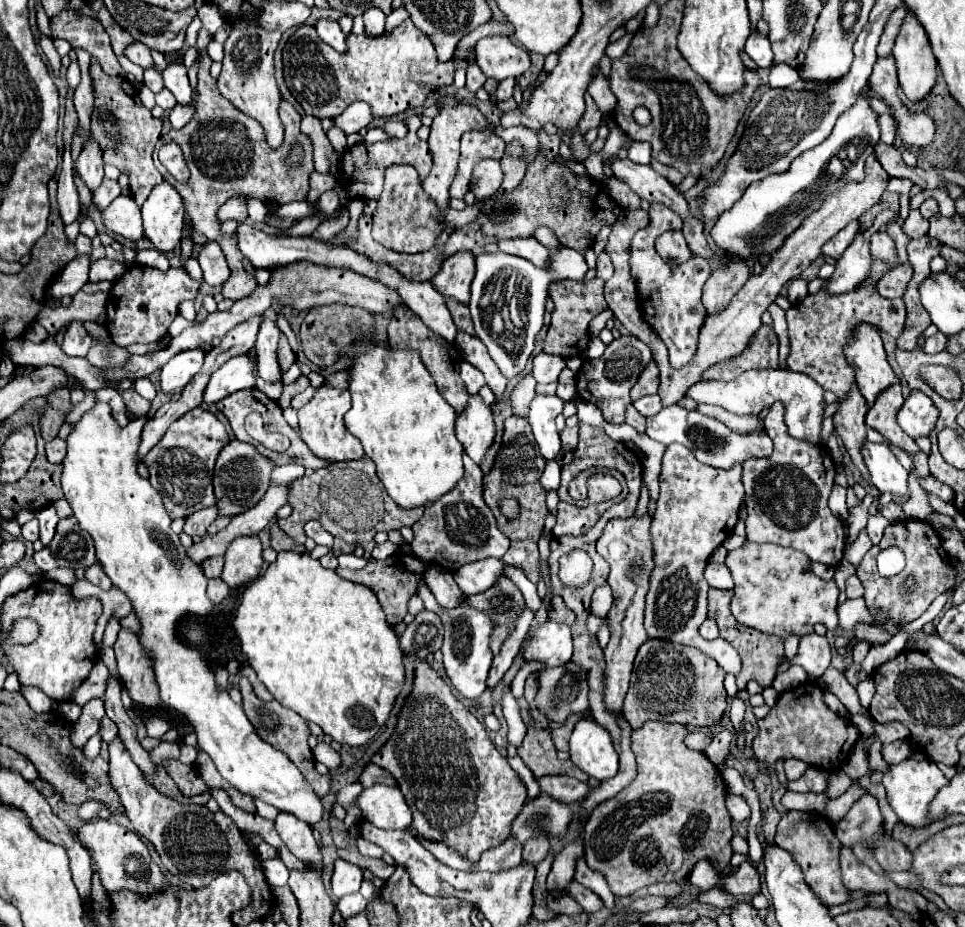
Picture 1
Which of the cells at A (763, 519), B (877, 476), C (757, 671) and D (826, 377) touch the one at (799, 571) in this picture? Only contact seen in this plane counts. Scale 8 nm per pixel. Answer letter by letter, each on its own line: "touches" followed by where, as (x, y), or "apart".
A: touches (783, 546)
B: apart
C: touches (749, 625)
D: apart

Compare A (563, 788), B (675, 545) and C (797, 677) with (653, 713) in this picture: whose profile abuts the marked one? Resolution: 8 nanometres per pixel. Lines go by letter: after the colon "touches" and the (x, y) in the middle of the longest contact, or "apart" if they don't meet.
A: apart
B: touches (691, 646)
C: apart

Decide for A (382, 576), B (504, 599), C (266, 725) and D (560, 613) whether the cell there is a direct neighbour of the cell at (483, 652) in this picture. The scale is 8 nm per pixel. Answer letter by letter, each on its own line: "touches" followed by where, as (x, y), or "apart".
A: touches (417, 588)
B: touches (490, 619)
C: apart
D: apart

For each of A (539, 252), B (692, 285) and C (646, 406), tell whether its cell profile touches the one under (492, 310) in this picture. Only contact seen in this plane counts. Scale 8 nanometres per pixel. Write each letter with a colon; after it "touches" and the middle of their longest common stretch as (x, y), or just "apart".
A: touches (527, 259)
B: apart
C: apart

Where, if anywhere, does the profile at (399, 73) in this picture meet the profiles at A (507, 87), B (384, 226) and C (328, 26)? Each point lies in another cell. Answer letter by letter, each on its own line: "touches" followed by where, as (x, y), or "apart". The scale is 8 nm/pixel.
A: apart
B: apart
C: touches (331, 45)

